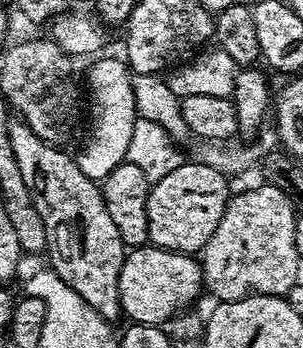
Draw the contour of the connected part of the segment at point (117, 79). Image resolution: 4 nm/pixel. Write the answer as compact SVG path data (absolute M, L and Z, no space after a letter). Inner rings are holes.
M109 57L100 59L98 58L95 61L98 62L92 67L87 81L89 85L89 91L87 87L87 117L91 119L89 135L83 149L75 157L83 173L86 173L87 177L91 177L94 181L103 181L109 175L111 169L124 162L137 118L136 107L134 105L133 82L128 64L122 58L121 60Z

